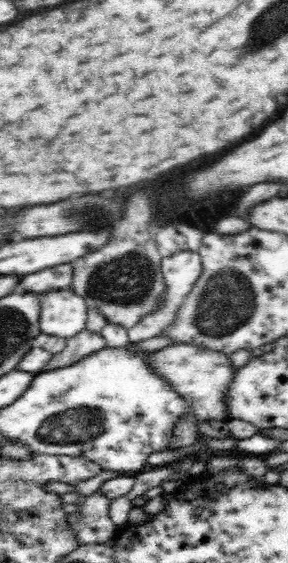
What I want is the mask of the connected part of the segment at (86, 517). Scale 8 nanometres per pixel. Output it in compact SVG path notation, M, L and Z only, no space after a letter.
M96 491L78 505L79 512L66 514L66 521L80 545L100 544L116 538L116 525L108 515L110 499L106 495Z

